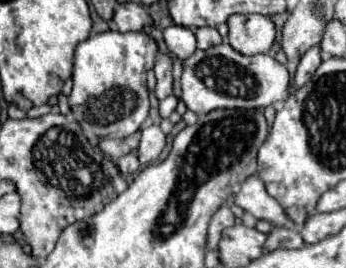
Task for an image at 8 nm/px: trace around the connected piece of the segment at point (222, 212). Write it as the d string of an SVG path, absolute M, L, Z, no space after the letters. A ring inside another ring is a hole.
M223 205L223 207L221 207L221 209L219 209L215 215L213 215L213 219L211 219L211 223L209 223L207 247L209 247L209 249L217 249L223 229L227 229L227 227L233 227L233 223L235 223L235 217L233 217L231 209L229 209L227 205Z

